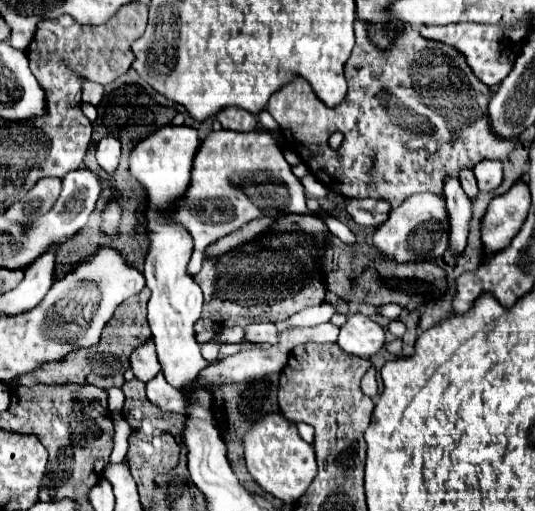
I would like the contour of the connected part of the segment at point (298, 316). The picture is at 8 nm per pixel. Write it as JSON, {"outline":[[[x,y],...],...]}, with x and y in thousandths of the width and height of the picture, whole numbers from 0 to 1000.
{"outline":[[[604,589],[600,597],[593,601],[578,601],[578,605],[566,605],[559,613],[551,613],[544,624],[514,632],[518,648],[525,650],[529,644],[536,644],[540,636],[566,636],[566,640],[585,640],[585,636],[596,636],[596,632],[607,632],[622,620],[626,605],[622,605],[622,589]]]}

